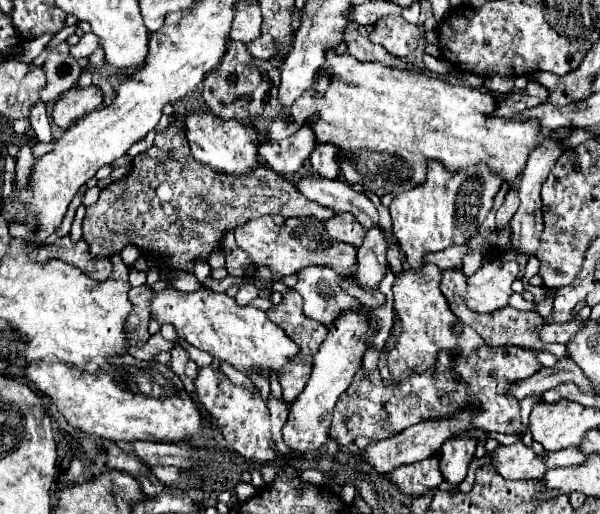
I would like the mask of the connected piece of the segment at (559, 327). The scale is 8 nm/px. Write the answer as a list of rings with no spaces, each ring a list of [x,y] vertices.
[[[570,320],[570,322],[564,322],[564,324],[546,324],[540,330],[540,338],[544,342],[562,342],[562,344],[566,344],[580,330],[584,330],[584,324],[580,324],[580,320]]]

